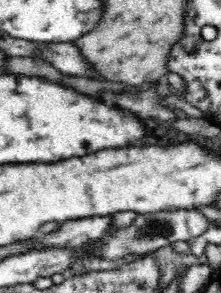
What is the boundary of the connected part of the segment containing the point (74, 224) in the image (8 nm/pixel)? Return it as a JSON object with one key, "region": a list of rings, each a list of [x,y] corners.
{"region":[[[111,216],[105,218],[79,218],[67,220],[49,234],[37,234],[27,240],[31,252],[43,252],[51,248],[81,248],[91,240],[99,240],[111,224]]]}

